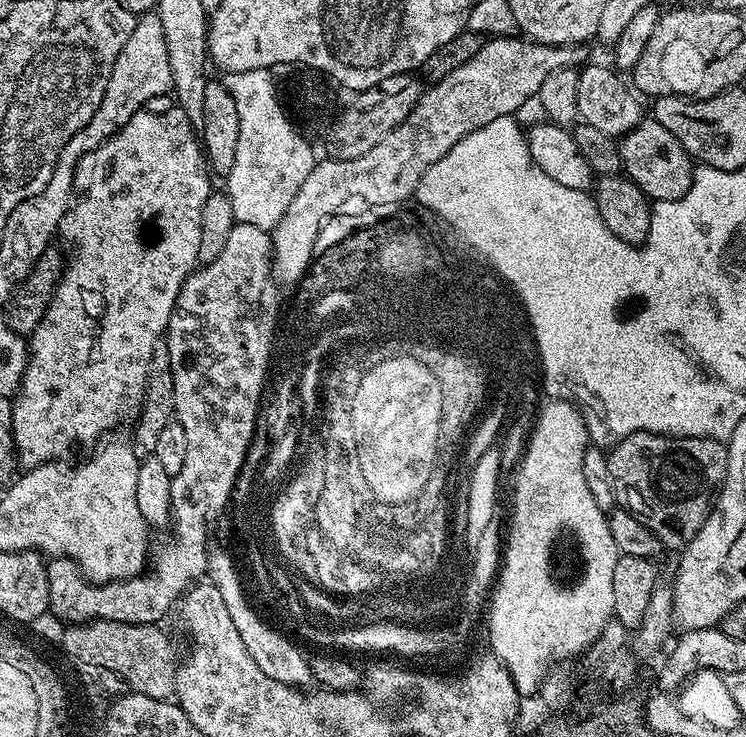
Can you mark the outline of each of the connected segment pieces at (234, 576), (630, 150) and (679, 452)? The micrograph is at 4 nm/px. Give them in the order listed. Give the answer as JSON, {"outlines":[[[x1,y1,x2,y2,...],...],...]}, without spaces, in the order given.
{"outlines":[[[216,550,209,551,206,576,212,586,222,595,223,604,226,606,226,610,229,611,234,628,238,630,239,637,242,638,242,642,245,643,250,656,258,663,262,672,267,677,274,678,275,681,289,684,292,687,302,688,306,686,304,684,311,683,312,677,307,655,303,655,301,650,286,635,274,629,256,612,246,596,240,572,236,569,231,554,216,552]],[[651,118,641,119,636,127,630,129,619,141,620,163,623,175,644,191,649,201,677,200,690,190,694,161,687,150,662,126]],[[635,432,611,445,606,457,615,503,635,514,665,549,682,550,698,534,728,473,727,447,705,436]]]}

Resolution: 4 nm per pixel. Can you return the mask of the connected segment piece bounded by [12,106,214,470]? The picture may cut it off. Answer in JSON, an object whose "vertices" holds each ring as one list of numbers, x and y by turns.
{"vertices":[[171,106,165,112,148,112,152,110,141,110,135,112,135,114,130,118,130,122,126,122,126,126,122,126,118,132,115,132,111,138,106,141,105,144,100,145,92,152,87,152,83,158,80,160,80,165,76,167,76,188,79,191,84,191,84,193,77,195,75,197,74,203,69,207,68,212,62,218,60,227,58,229,59,239,64,239,68,243,68,252,66,248,66,263,64,266,64,273,60,275,60,281,56,284,56,289,52,295,52,301,48,303,48,309,46,314,42,314,42,322,38,322,38,326,32,331,30,339,27,341,28,345,28,365,24,371,24,376,20,379,20,386,18,391,14,396,14,403,12,406,12,437,16,443,16,459,18,461,19,467,21,469,27,470,29,468,37,468,43,464,51,464,53,462,59,461,60,456,64,456,68,451,71,450,75,444,92,444,95,445,97,441,101,438,107,437,108,431,111,428,116,428,120,423,123,422,127,416,132,416,131,418,139,417,140,409,146,399,146,393,148,391,148,375,150,374,150,366,152,365,152,359,154,358,154,350,161,347,162,341,165,339,168,323,172,317,172,312,176,308,176,299,178,298,180,291,184,289,184,283,186,282,189,274,195,272,198,267,198,246,200,245,200,239,202,238,202,206,206,202,209,192,213,191,214,184,208,181,208,176,210,177,208,162,204,149,202,147,201,137,198,135,198,129,192,125,190,118,186,118,186,114,178,106]]}

